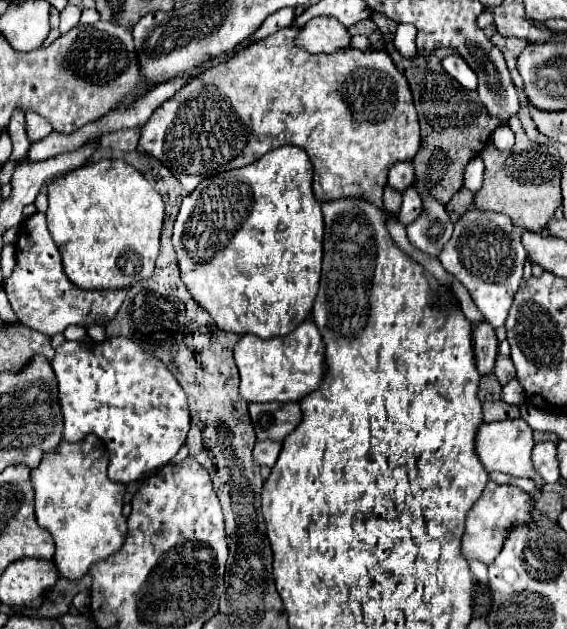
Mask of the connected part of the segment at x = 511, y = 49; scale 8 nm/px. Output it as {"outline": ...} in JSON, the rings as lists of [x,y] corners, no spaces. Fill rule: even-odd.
{"outline":[[[496,33],[496,35],[492,35],[492,43],[502,51],[504,59],[506,59],[506,65],[508,65],[508,71],[514,79],[514,85],[520,87],[520,91],[522,91],[522,79],[516,71],[516,57],[526,47],[526,41],[524,39],[514,39],[514,37],[502,37],[502,35]]]}

